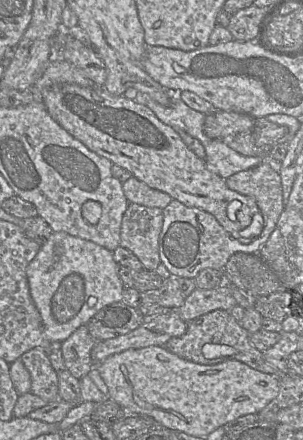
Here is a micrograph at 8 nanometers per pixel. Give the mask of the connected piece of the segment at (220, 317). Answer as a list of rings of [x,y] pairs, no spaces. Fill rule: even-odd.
[[[217,309],[187,322],[186,332],[182,336],[169,339],[165,347],[175,355],[194,363],[213,365],[228,359],[236,359],[255,370],[280,378],[283,372],[264,359],[263,353],[251,344],[249,334],[250,333],[242,327],[241,323],[231,315],[230,311]],[[207,343],[231,346],[235,349],[235,353],[233,353],[231,357],[207,359],[202,353],[202,347]]]

